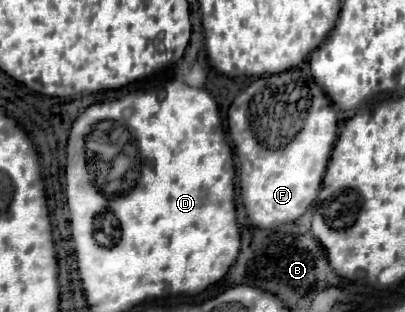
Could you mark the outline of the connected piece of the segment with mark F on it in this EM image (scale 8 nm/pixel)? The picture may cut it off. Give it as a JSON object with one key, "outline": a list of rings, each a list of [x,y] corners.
{"outline":[[[308,82],[312,88],[312,108],[308,108],[308,120],[294,140],[282,150],[270,150],[256,140],[248,140],[248,132],[230,132],[236,136],[236,152],[240,152],[240,188],[248,218],[258,228],[270,228],[298,220],[308,206],[318,198],[322,176],[338,134],[336,108],[316,82]]]}

